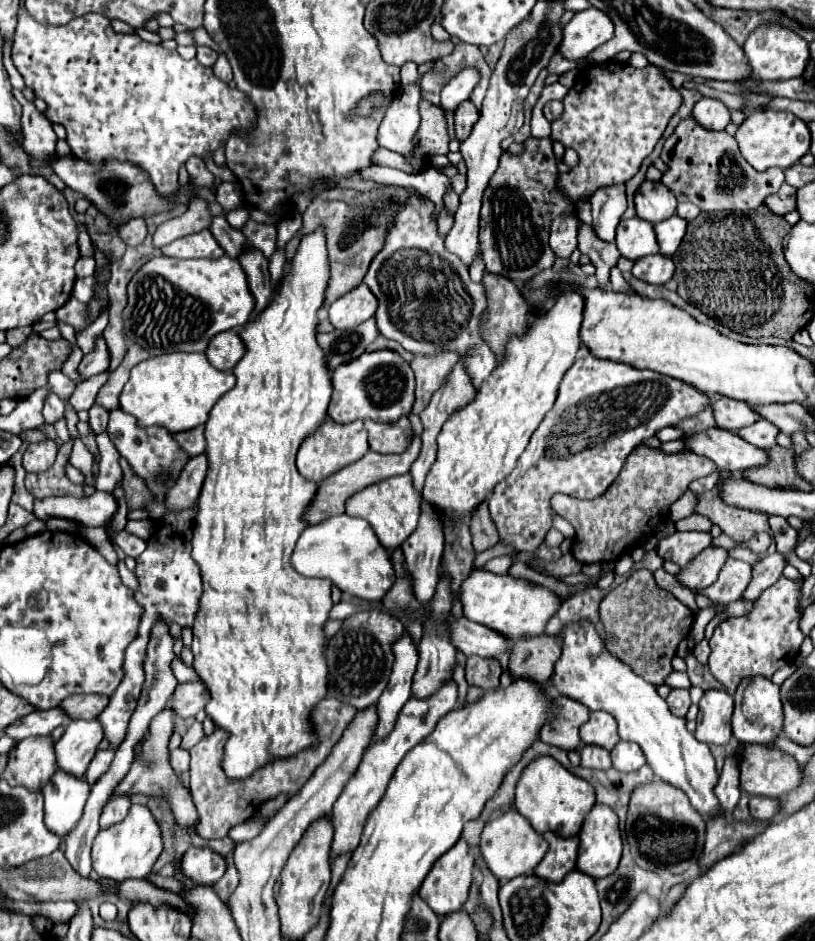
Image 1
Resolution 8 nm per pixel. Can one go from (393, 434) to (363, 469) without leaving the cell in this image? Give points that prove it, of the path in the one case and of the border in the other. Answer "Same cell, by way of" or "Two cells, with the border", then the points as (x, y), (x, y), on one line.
Two cells, with the border (370, 450), (380, 454), (401, 454), (406, 451), (415, 435)

